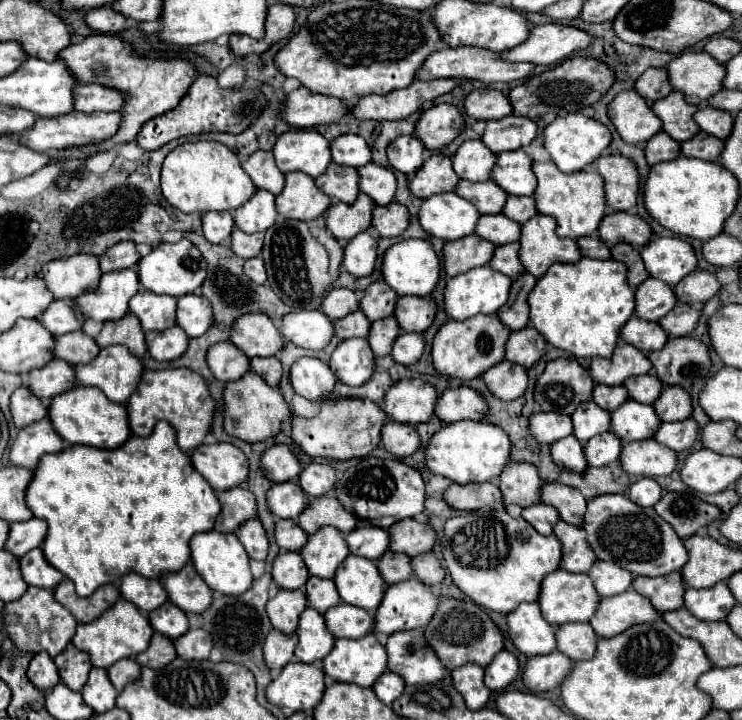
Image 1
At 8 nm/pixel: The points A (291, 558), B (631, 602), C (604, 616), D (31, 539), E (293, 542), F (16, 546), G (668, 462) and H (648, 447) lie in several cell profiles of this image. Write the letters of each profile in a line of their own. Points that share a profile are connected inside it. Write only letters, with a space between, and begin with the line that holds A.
A
B C
D F
E
G H

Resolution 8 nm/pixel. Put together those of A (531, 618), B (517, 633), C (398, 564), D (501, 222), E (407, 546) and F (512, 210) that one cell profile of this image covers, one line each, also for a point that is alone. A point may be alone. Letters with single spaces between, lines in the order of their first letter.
A B
C
D
E
F

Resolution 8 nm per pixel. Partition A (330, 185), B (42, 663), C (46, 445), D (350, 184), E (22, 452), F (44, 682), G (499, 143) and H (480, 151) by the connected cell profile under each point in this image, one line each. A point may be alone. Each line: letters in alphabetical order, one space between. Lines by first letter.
A D
B F
C E
G
H

